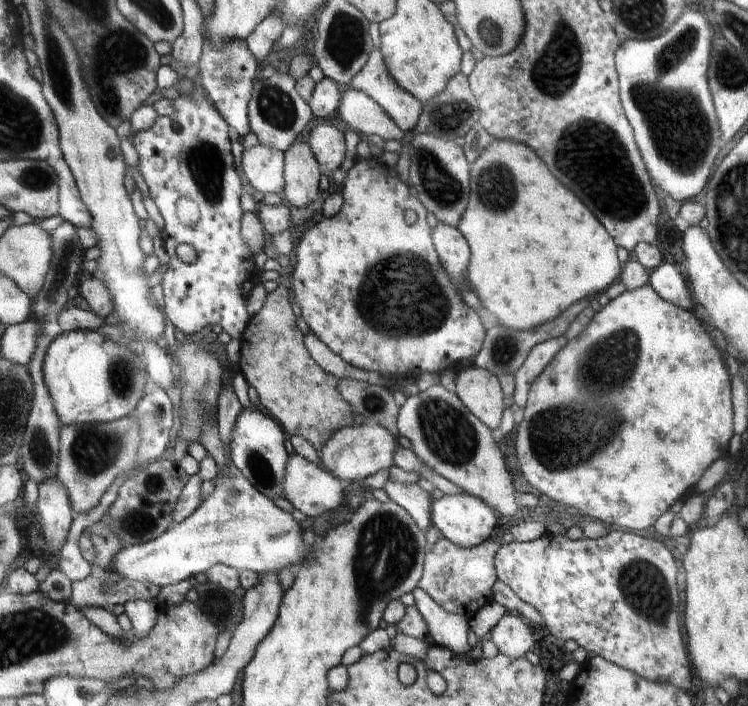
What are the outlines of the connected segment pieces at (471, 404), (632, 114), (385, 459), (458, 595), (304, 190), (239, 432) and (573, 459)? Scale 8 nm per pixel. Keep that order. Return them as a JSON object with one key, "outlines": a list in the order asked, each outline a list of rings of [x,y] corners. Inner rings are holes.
{"outlines":[[[[474,364],[457,369],[456,373],[456,394],[490,430],[496,431],[504,410],[501,384],[498,384],[498,380],[489,370],[478,368]]],[[[685,10],[681,18],[660,37],[626,39],[617,52],[617,71],[621,78],[621,96],[626,115],[637,136],[638,147],[649,168],[650,178],[674,200],[692,200],[706,186],[714,160],[724,146],[718,132],[715,106],[708,84],[709,57],[713,52],[714,26],[707,13]]],[[[370,422],[338,430],[319,452],[320,462],[330,474],[337,475],[339,481],[362,482],[365,478],[376,474],[378,470],[394,467],[399,446],[397,437],[386,430],[385,426],[380,426],[378,423],[372,425]]],[[[506,534],[500,540],[490,540],[482,542],[480,546],[466,548],[450,542],[446,537],[438,538],[426,557],[425,574],[419,587],[446,612],[469,619],[486,604],[486,600],[490,600],[490,586],[496,582],[494,565],[497,553],[510,541],[510,534]]],[[[302,140],[294,141],[283,154],[284,199],[288,206],[304,208],[318,196],[320,188],[322,174],[317,155],[310,143]]],[[[242,407],[228,444],[229,459],[236,470],[241,470],[242,474],[263,495],[266,495],[266,498],[272,498],[272,500],[284,498],[282,480],[284,480],[284,468],[289,456],[284,447],[286,436],[286,432],[279,424],[260,407]]],[[[646,283],[638,290],[625,290],[599,312],[595,313],[590,324],[578,334],[574,340],[560,350],[556,357],[546,365],[527,398],[528,404],[519,412],[519,428],[516,434],[516,466],[526,478],[526,482],[533,486],[550,500],[564,506],[578,508],[580,512],[588,514],[594,521],[599,521],[611,527],[618,526],[624,530],[646,530],[650,528],[658,516],[662,516],[678,498],[684,497],[684,492],[696,486],[704,470],[720,458],[728,456],[728,442],[732,438],[732,396],[730,396],[730,374],[722,360],[722,352],[714,344],[708,330],[702,326],[702,320],[691,310],[684,310],[681,306],[674,306],[666,302],[653,286]]]]}

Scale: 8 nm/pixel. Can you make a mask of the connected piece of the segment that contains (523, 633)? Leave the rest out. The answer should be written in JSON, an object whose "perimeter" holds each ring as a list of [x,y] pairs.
{"perimeter":[[[505,614],[490,632],[492,642],[504,656],[522,658],[534,651],[536,643],[530,627],[524,623],[518,614]]]}

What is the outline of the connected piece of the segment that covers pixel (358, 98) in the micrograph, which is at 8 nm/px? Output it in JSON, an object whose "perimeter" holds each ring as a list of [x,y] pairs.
{"perimeter":[[[342,88],[338,114],[356,133],[382,136],[386,140],[402,140],[405,132],[365,92]]]}

